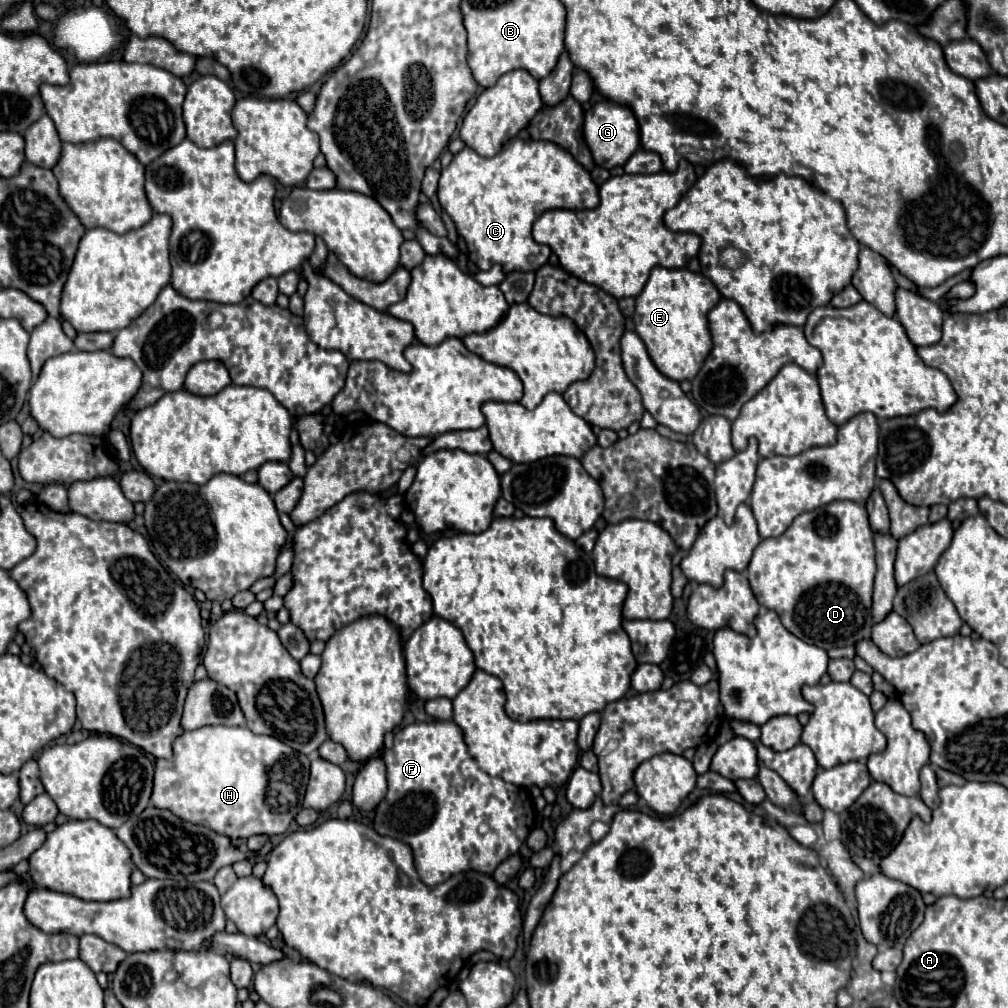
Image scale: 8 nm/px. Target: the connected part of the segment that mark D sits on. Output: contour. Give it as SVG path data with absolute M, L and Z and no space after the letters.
M832 502L812 512L800 514L782 536L766 538L756 546L748 564L748 582L752 592L764 608L780 614L780 620L788 632L808 644L830 650L834 646L854 646L860 640L868 640L870 628L874 624L870 606L876 574L872 538L874 534L868 524L868 514L858 502Z

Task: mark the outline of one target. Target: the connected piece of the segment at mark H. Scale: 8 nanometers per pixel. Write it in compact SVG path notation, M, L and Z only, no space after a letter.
M202 726L198 730L182 732L172 746L170 758L156 760L152 804L170 810L184 822L210 828L230 840L250 838L254 834L274 836L284 834L302 810L302 800L310 774L310 758L300 754L272 736L256 736L246 726Z

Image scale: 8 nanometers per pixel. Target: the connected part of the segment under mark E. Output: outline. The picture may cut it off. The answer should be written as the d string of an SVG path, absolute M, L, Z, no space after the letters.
M686 268L652 270L644 290L636 296L634 326L638 336L646 344L654 366L666 378L682 382L692 380L698 374L712 348L706 314L718 300L720 292L700 272L690 272Z

